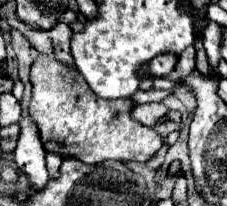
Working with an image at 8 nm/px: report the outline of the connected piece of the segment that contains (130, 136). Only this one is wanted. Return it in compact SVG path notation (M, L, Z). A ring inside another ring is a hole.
M39 56L31 66L33 98L29 104L29 114L39 126L39 138L47 152L57 152L61 156L75 156L87 164L97 164L103 160L137 160L147 162L161 148L161 136L131 118L133 100L105 100L99 98L81 80L81 74L49 56Z

